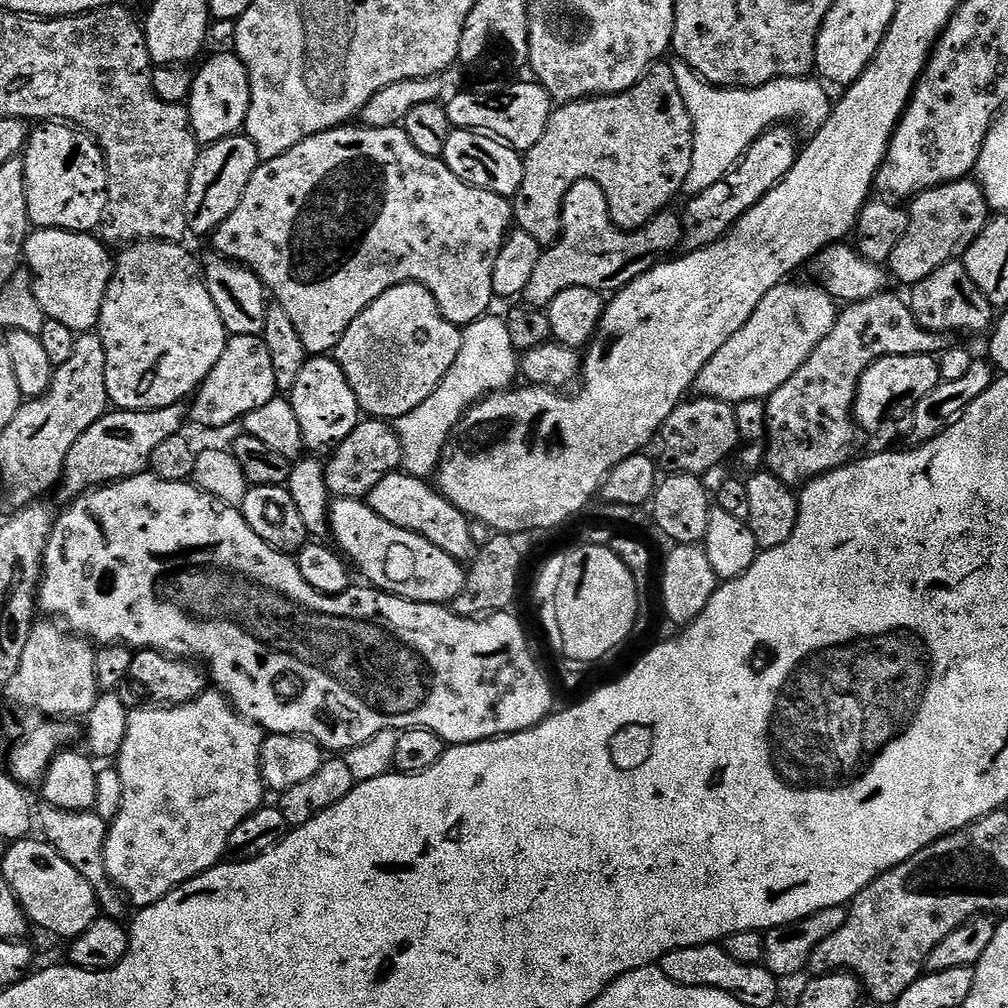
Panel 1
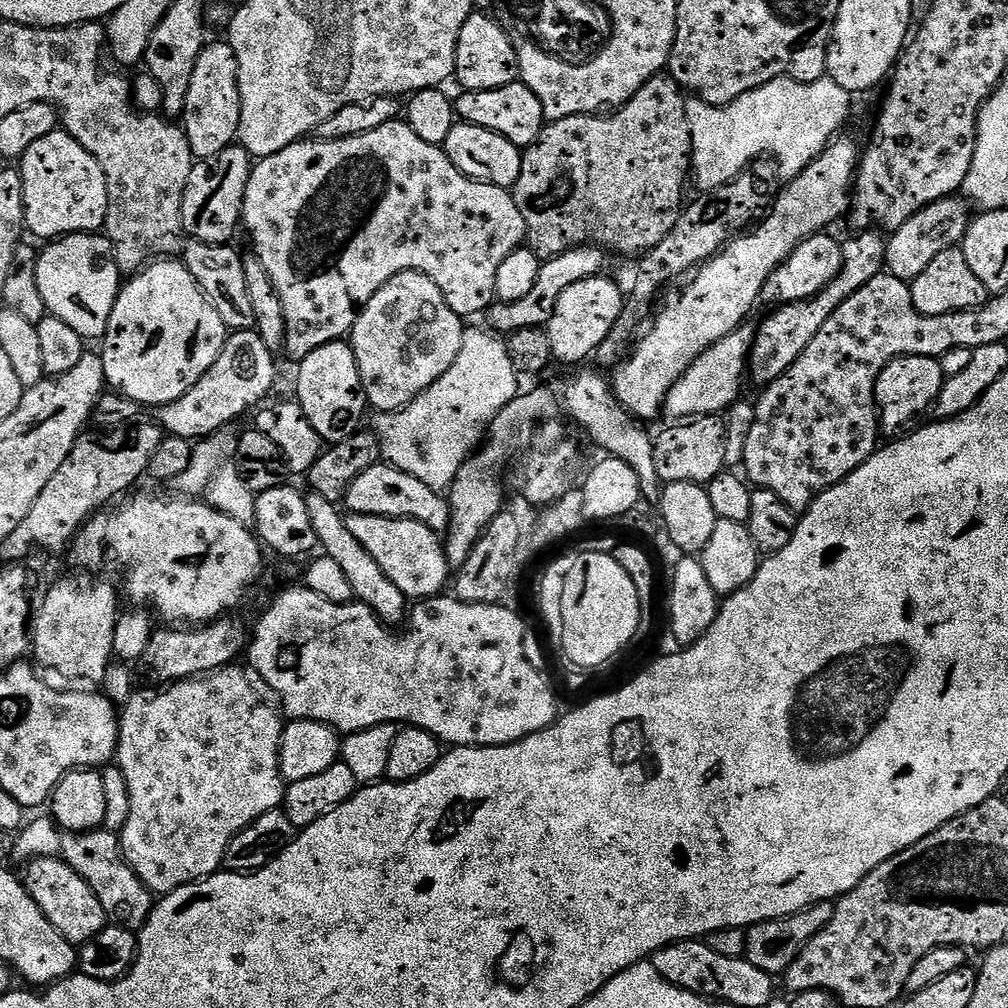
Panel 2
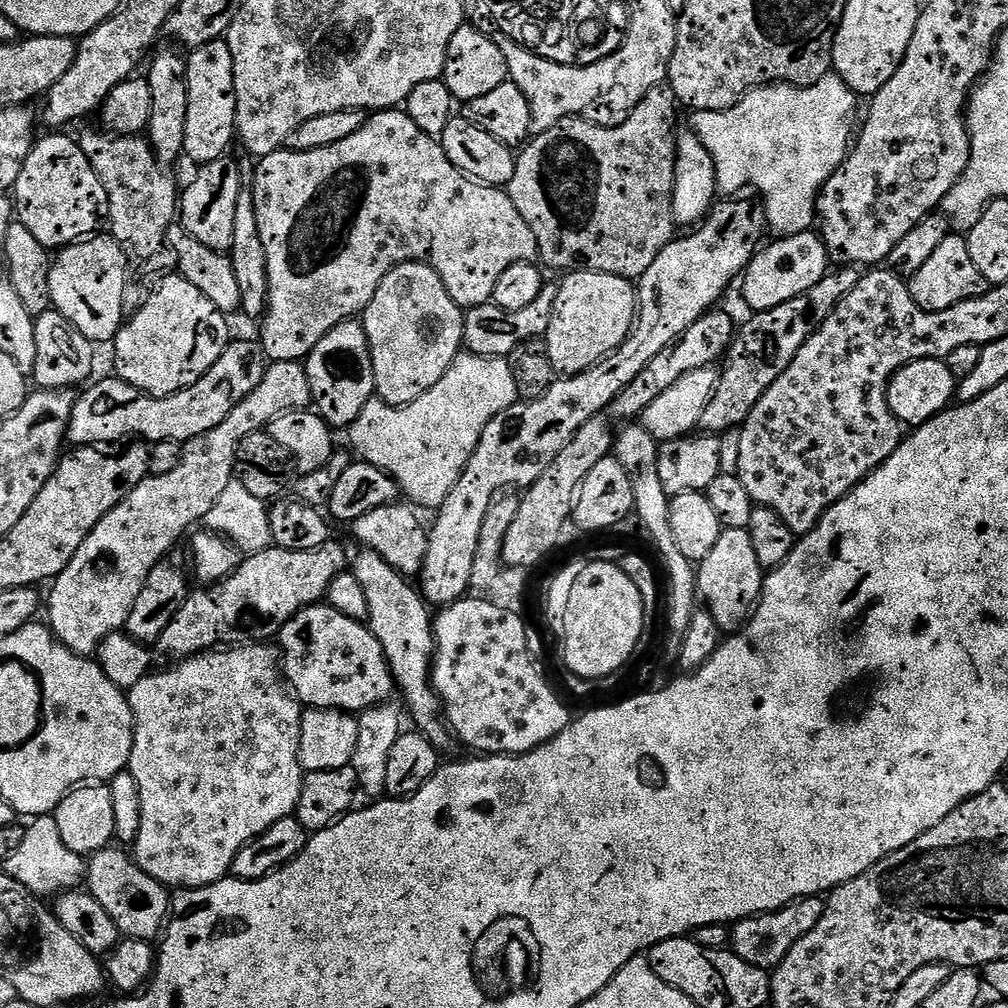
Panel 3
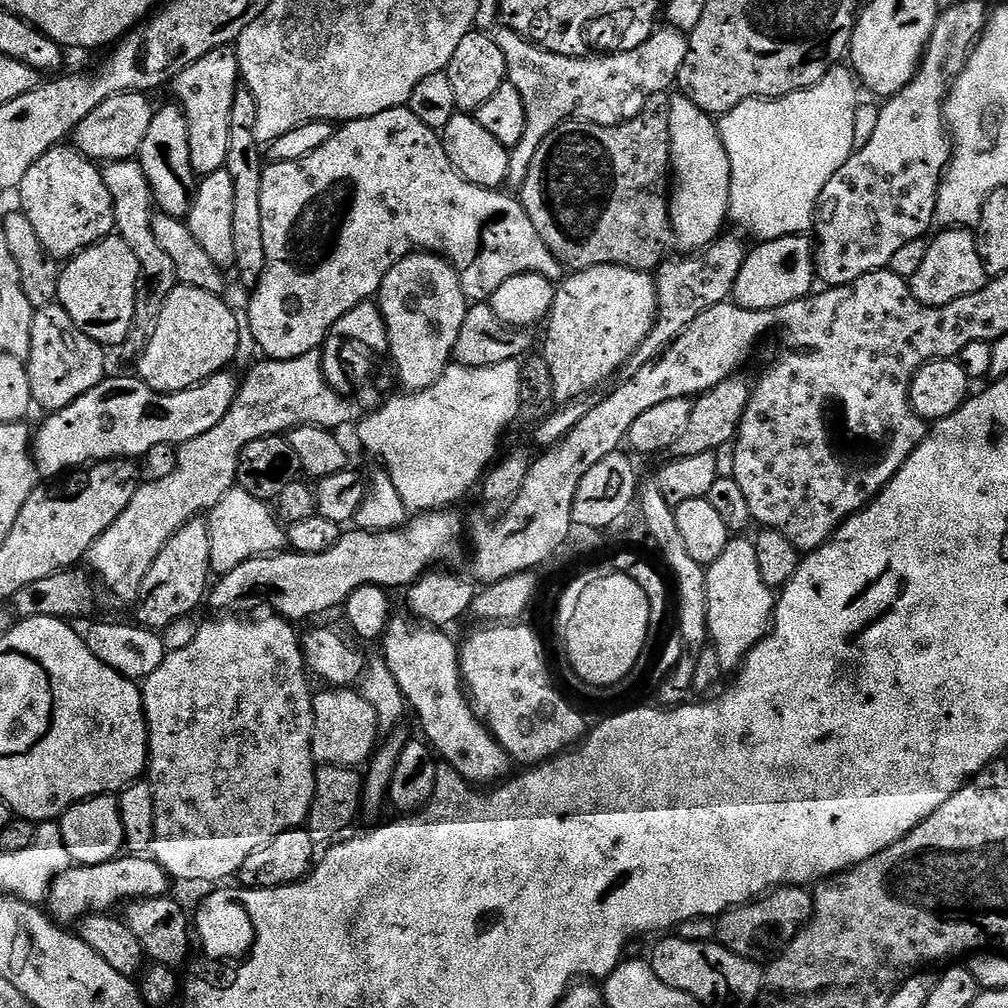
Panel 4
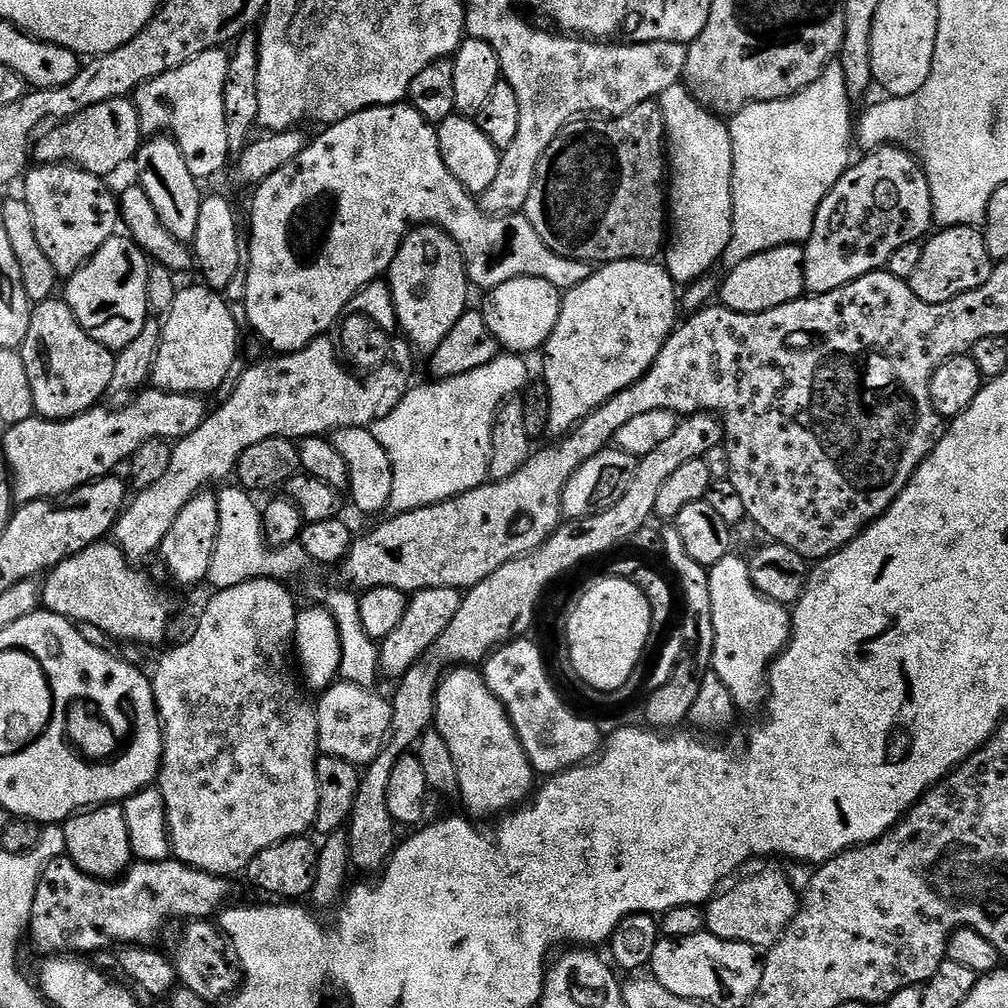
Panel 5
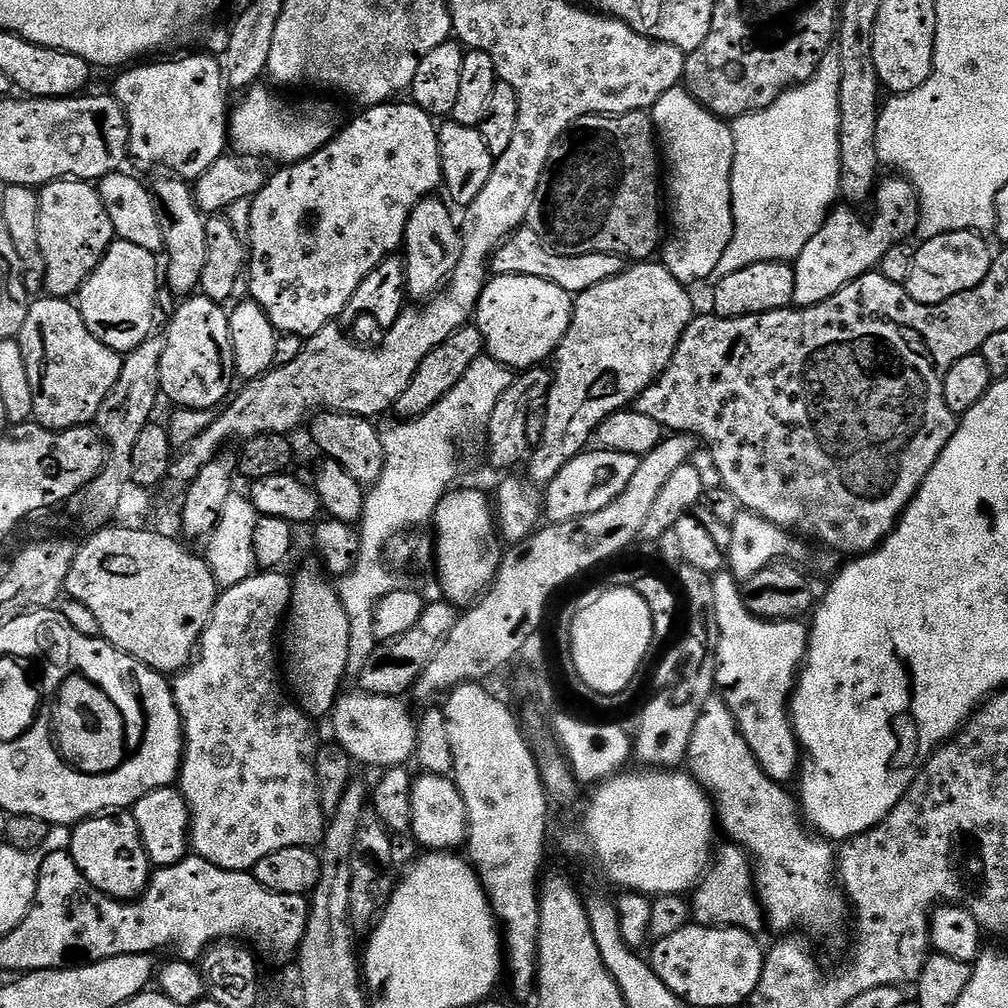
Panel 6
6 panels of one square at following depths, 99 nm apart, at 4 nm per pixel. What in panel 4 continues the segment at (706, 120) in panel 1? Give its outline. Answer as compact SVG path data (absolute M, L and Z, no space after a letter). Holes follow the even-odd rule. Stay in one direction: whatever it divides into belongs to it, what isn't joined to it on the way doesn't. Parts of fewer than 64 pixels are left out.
M837 66L831 68L824 75L822 82L818 82L806 90L792 92L788 96L777 96L775 100L747 100L734 106L734 110L730 110L726 115L719 117L718 127L722 146L726 146L726 154L730 158L730 206L728 210L731 219L737 220L753 236L753 241L763 242L787 236L799 236L807 233L813 227L816 218L816 203L822 190L826 190L826 182L830 182L830 178L834 178L834 174L838 174L838 170L842 170L842 166L852 157L857 147L868 140L870 134L874 134L874 126L878 126L880 110L875 103L873 105L864 104L856 112L856 88L858 89L858 81L851 67Z

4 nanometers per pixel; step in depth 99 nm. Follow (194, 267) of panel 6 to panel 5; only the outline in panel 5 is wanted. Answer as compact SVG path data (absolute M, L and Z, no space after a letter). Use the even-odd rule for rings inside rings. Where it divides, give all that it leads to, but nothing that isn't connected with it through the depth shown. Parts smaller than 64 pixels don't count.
M161 134L145 139L136 151L134 165L136 164L136 176L138 186L146 190L146 198L154 205L154 211L158 213L158 222L174 234L182 242L190 242L198 230L198 210L202 199L201 185L190 174L190 168L186 166L182 152L178 150L176 141L167 134Z

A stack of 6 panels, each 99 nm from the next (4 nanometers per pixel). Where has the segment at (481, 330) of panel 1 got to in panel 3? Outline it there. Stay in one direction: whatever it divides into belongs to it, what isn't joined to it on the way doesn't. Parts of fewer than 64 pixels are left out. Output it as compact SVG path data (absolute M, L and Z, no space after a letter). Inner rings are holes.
M464 350L422 398L397 408L379 398L366 402L346 436L352 443L351 451L363 463L378 466L395 478L413 505L439 510L446 494L454 490L454 482L462 478L462 470L466 470L466 462L470 462L470 454L474 454L474 446L478 446L490 418L502 414L517 400L514 374L510 374L507 359L475 356Z

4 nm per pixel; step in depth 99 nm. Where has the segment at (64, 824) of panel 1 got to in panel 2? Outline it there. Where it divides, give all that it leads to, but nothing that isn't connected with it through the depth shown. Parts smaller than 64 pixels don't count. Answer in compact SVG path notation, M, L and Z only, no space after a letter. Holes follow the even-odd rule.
M105 827L97 828L95 832L64 832L60 837L59 859L65 860L74 874L78 874L78 878L82 878L82 882L94 890L98 902L102 902L102 910L106 910L109 924L139 933L153 910L154 893L125 862L117 833Z

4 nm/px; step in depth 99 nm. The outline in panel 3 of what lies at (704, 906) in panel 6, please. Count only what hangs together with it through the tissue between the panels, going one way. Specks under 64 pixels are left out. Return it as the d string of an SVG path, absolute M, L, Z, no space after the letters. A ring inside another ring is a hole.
M823 895L819 896L802 896L793 904L788 904L784 908L779 908L773 912L759 912L757 916L748 916L745 920L738 920L730 928L730 948L735 952L738 958L750 962L750 966L758 966L765 970L775 970L786 958L786 954L818 922L822 922L824 913Z

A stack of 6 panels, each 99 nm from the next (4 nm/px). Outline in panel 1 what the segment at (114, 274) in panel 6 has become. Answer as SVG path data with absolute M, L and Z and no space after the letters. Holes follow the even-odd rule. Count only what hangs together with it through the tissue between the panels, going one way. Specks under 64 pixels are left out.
M38 228L24 244L23 263L32 274L32 285L45 317L70 326L77 334L88 334L100 323L102 302L112 280L113 253L95 235Z

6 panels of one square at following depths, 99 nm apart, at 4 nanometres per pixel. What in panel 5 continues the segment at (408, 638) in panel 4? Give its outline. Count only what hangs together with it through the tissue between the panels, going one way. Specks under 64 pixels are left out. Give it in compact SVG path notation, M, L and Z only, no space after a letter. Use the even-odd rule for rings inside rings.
M457 666L444 673L436 691L434 731L450 750L458 796L464 799L469 817L499 818L521 807L533 795L532 763L522 750L504 707L486 686L483 671Z

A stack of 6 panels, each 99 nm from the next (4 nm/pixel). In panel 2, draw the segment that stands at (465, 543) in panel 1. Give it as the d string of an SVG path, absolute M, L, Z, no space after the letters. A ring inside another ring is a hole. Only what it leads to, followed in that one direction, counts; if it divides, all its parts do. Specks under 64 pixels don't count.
M377 462L369 466L350 484L342 501L343 507L353 516L381 516L395 520L422 522L431 532L444 534L450 522L450 506L441 493L435 492L426 482L398 470L393 464Z

